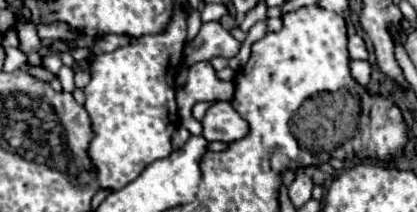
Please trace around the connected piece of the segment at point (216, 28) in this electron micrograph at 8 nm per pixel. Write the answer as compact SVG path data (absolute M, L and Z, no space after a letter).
M207 22L201 26L199 34L193 40L187 40L183 48L183 66L193 66L215 56L231 58L239 52L241 42L237 42L219 22Z

